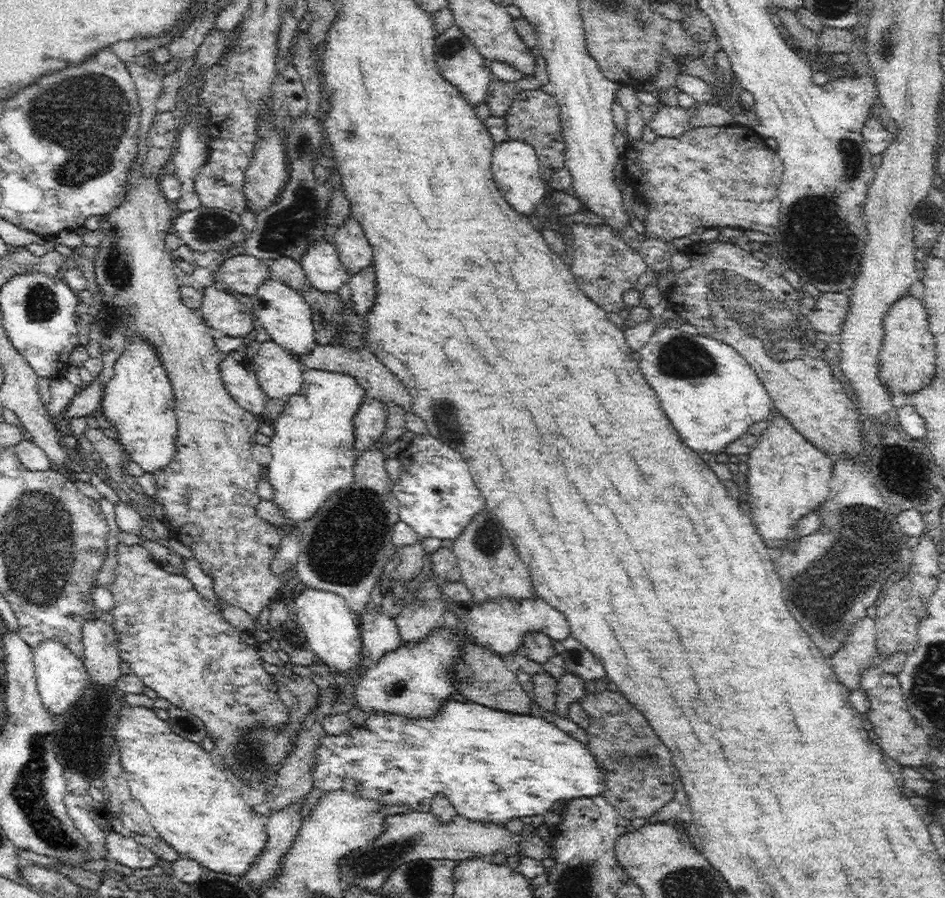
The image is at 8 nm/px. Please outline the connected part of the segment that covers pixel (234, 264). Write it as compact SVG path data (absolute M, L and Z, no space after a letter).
M243 254L226 259L215 272L218 287L232 292L239 292L256 299L258 285L270 278L270 267L250 254Z

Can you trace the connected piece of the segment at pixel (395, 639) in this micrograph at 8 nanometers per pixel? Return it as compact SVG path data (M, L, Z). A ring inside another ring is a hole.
M381 608L377 611L364 609L359 626L363 648L370 662L378 661L382 654L392 652L403 644L395 619L390 618Z

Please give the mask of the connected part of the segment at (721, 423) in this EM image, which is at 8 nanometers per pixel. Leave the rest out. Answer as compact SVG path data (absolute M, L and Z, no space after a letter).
M661 322L640 352L642 374L648 374L646 380L656 390L666 416L692 450L719 455L749 426L776 412L754 369L725 342L684 334L676 323Z

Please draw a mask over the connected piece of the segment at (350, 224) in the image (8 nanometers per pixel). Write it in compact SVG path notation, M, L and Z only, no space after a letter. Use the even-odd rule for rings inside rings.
M352 213L346 222L338 227L333 244L342 265L352 274L364 270L373 262L373 249L364 235L362 225L354 220Z

